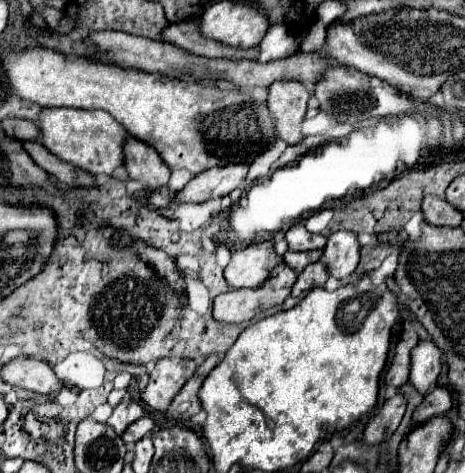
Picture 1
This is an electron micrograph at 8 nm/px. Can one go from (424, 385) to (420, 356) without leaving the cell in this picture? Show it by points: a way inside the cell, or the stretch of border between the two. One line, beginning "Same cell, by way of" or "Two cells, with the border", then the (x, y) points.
Same cell, by way of (419, 371)

